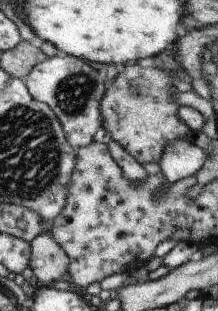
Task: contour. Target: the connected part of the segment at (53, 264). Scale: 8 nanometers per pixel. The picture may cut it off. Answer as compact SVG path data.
M41 233L31 242L30 267L34 281L51 286L57 280L66 278L68 258L63 249L47 233Z

